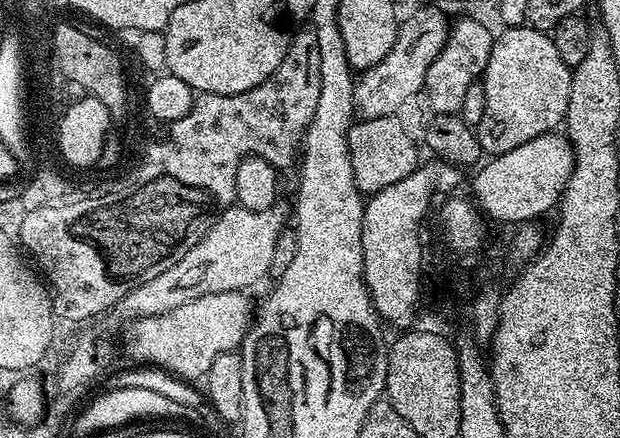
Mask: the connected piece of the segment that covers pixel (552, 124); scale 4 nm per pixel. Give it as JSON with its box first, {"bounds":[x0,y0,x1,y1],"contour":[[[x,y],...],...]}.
{"bounds":[478,25,572,156],"contour":[[[531,25],[504,27],[493,38],[490,61],[482,76],[485,113],[478,126],[481,152],[485,156],[510,153],[525,141],[555,132],[565,122],[570,105],[572,68],[558,57],[551,34]]]}

